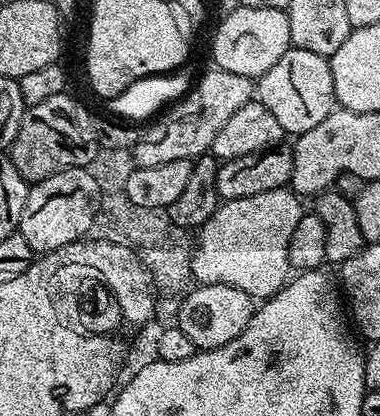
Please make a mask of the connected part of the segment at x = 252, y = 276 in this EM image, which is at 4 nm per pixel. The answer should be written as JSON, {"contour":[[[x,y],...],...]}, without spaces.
{"contour":[[[285,188],[274,192],[262,192],[258,196],[246,196],[242,200],[230,200],[216,207],[214,216],[204,226],[199,227],[192,252],[193,279],[200,284],[218,284],[225,282],[228,286],[246,292],[253,300],[267,300],[282,289],[289,281],[288,245],[290,236],[294,236],[294,227],[306,213],[300,207],[301,199],[291,189]]]}

